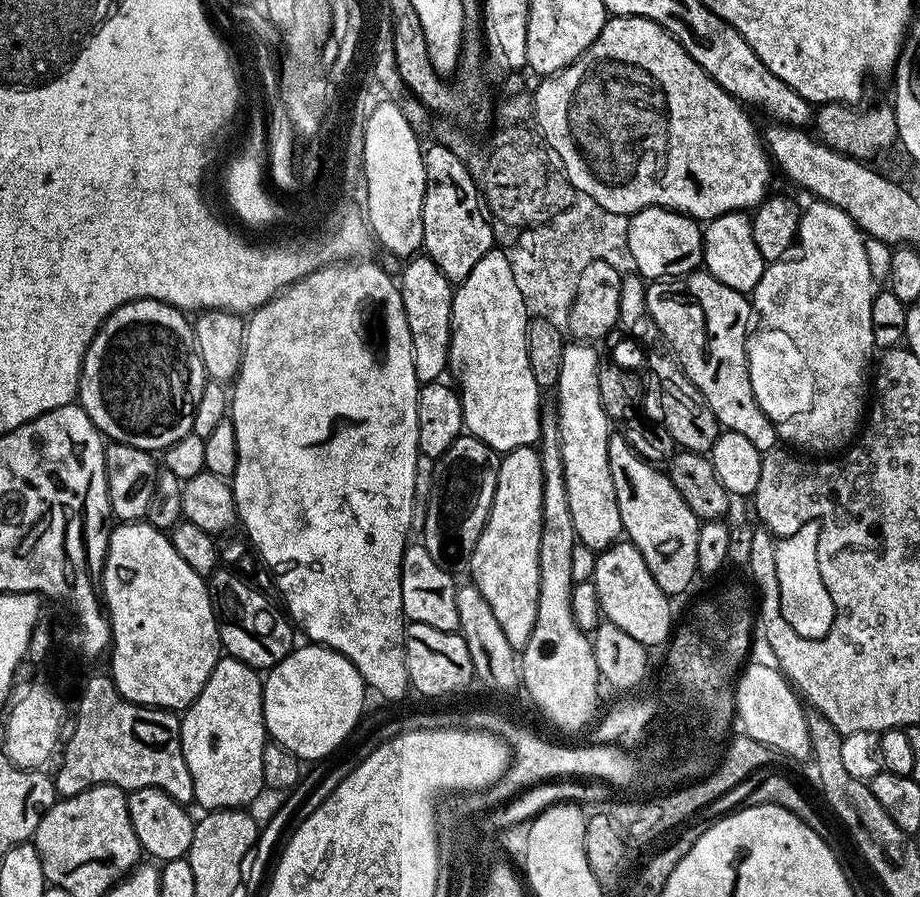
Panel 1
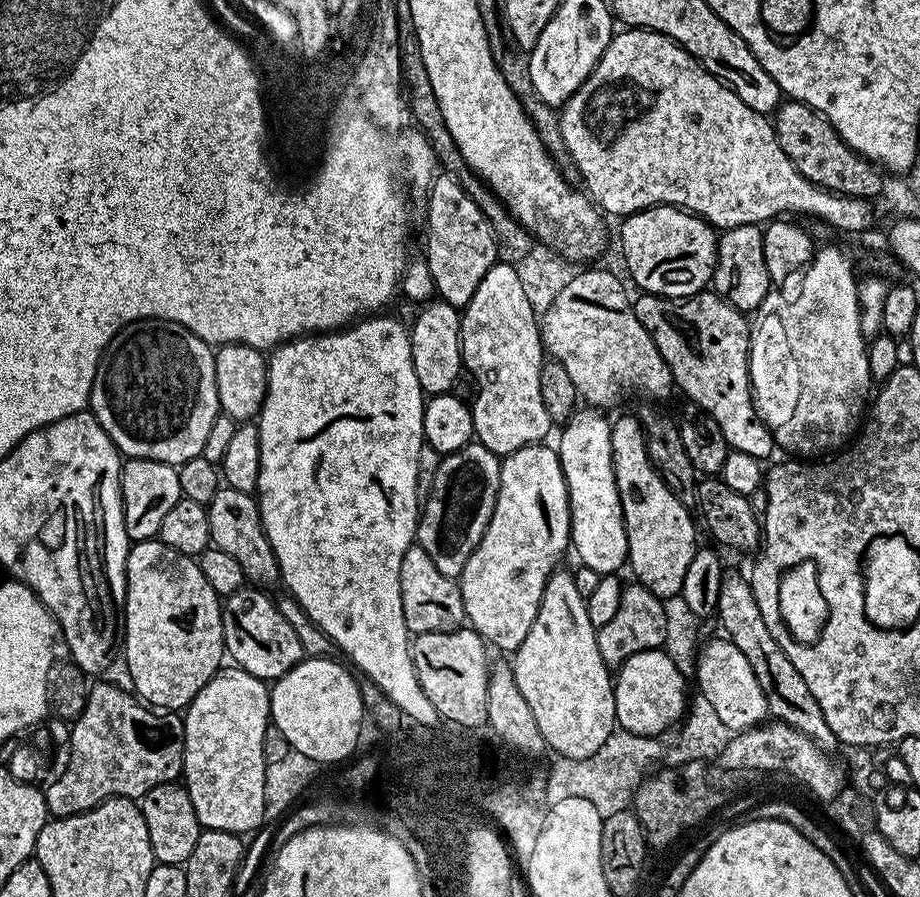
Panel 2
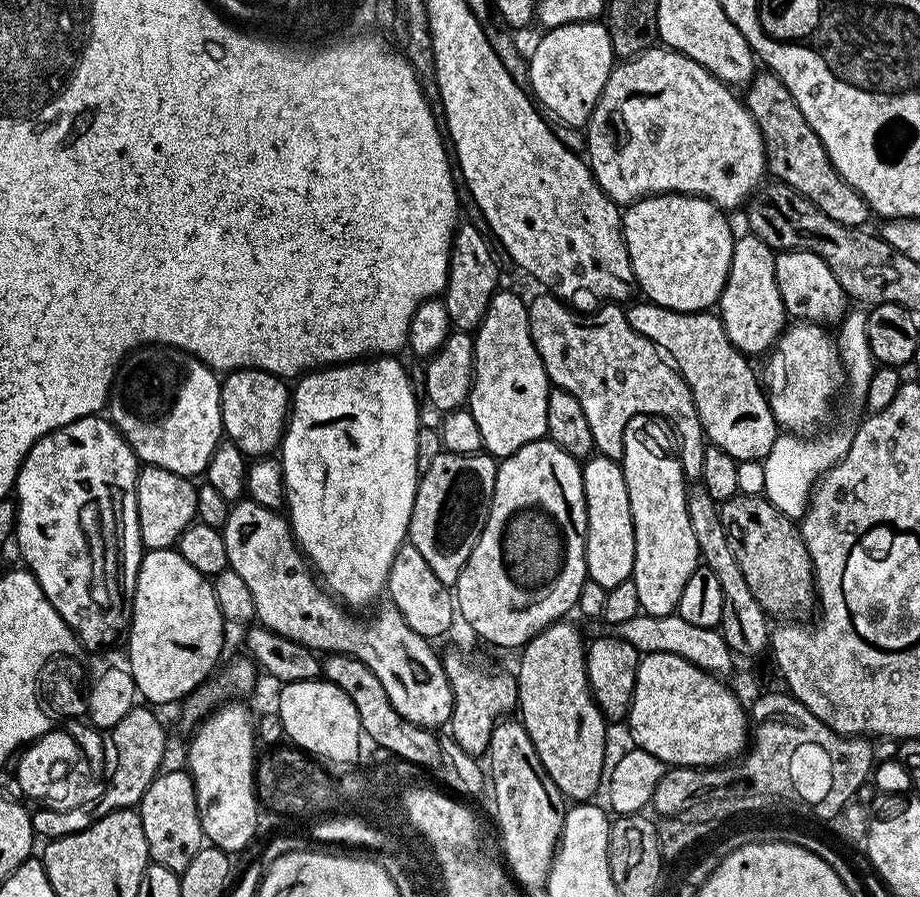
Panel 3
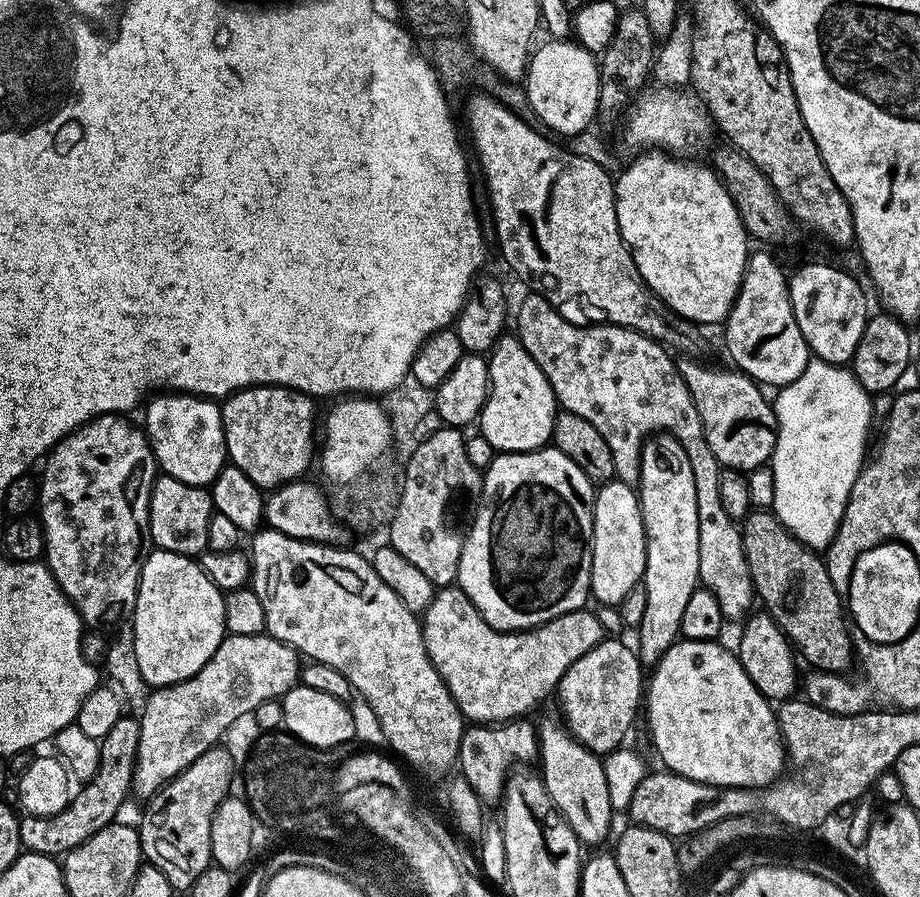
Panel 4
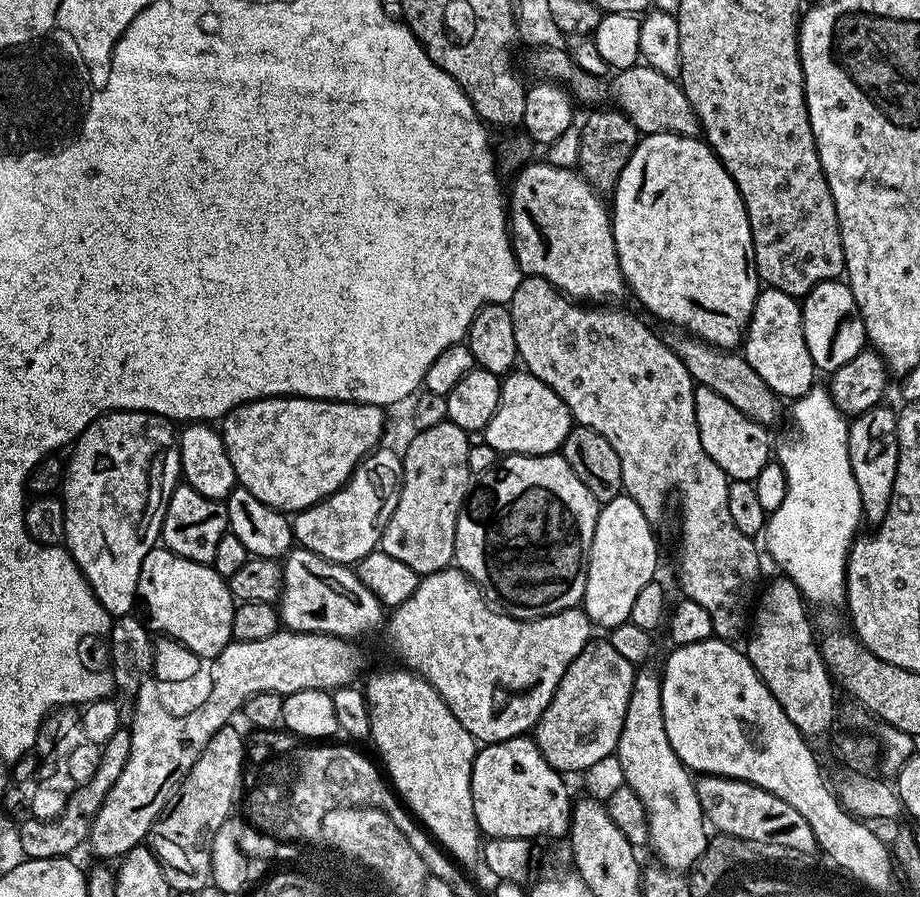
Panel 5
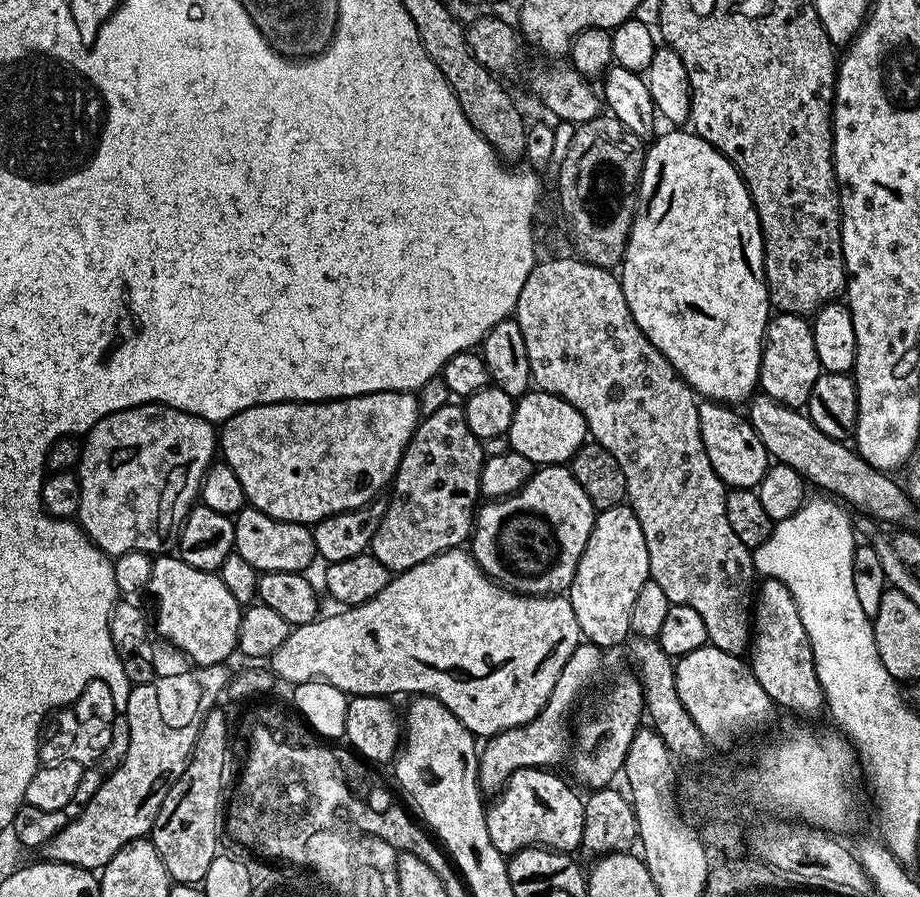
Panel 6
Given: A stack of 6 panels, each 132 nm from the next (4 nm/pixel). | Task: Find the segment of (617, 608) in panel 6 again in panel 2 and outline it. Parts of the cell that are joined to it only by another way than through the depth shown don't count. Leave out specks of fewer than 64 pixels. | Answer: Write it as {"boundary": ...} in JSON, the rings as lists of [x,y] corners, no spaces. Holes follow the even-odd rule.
{"boundary":[[[591,406],[573,412],[568,423],[559,429],[558,451],[570,502],[571,551],[576,551],[583,567],[610,576],[628,564],[628,539],[612,465],[612,425],[604,416],[607,415],[603,411]]]}

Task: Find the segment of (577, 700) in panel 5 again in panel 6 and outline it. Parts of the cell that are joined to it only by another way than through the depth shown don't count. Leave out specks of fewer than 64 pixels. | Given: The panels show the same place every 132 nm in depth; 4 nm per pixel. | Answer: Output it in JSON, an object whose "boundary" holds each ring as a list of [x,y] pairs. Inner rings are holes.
{"boundary":[[[581,642],[570,654],[566,666],[562,666],[562,674],[558,674],[558,682],[554,682],[554,690],[546,702],[546,706],[530,722],[517,728],[500,732],[497,736],[487,737],[488,744],[479,749],[480,765],[478,778],[481,793],[485,797],[495,797],[504,788],[505,782],[518,770],[523,768],[551,769],[552,764],[565,763],[570,752],[570,724],[568,728],[568,711],[579,692],[584,692],[596,680],[600,667],[604,664],[605,653],[596,644]]]}

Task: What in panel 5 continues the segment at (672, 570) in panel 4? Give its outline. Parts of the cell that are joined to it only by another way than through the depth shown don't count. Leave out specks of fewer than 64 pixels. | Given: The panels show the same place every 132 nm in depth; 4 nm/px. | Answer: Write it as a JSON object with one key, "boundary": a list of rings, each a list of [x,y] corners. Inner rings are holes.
{"boundary":[[[648,667],[635,669],[630,702],[626,702],[626,722],[622,722],[622,734],[614,755],[621,762],[625,785],[632,788],[644,804],[650,848],[656,851],[655,859],[665,868],[688,870],[706,850],[710,832],[698,802],[693,773],[680,761],[678,754],[674,754],[674,746],[670,746],[670,738],[666,738],[661,673]]]}

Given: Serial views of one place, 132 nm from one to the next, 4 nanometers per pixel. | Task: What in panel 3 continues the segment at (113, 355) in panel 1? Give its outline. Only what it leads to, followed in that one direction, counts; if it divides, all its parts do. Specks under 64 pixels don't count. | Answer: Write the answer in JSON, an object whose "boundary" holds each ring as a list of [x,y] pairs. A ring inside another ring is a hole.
{"boundary":[[[141,346],[129,352],[120,361],[120,366],[116,369],[116,377],[112,379],[112,391],[108,394],[106,416],[107,419],[112,421],[113,426],[123,434],[125,442],[132,447],[132,453],[136,455],[137,461],[143,462],[145,465],[153,464],[162,470],[170,470],[179,476],[196,478],[199,472],[200,475],[207,473],[210,458],[222,439],[224,423],[222,422],[222,410],[220,409],[220,382],[221,377],[217,373],[207,368],[199,358],[191,356],[188,352],[182,352],[178,348],[167,346]]]}

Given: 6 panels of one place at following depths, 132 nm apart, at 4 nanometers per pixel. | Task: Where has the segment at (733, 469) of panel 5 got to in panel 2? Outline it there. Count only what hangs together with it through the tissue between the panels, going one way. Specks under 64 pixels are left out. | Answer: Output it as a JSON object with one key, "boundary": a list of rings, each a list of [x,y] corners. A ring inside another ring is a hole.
{"boundary":[[[712,290],[680,300],[640,294],[633,299],[632,309],[668,363],[675,387],[679,391],[681,388],[691,403],[708,412],[722,426],[729,449],[767,461],[774,441],[772,431],[760,419],[752,400],[752,382],[748,379],[749,317]]]}

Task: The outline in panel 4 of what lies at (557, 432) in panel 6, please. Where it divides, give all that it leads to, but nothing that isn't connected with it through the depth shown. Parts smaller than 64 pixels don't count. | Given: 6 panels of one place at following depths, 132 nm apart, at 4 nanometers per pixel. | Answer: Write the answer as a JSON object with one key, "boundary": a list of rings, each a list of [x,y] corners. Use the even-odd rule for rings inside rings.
{"boundary":[[[505,334],[492,347],[488,361],[488,397],[480,411],[478,432],[497,453],[534,452],[551,441],[558,405],[556,395],[538,362],[530,358],[520,337]]]}

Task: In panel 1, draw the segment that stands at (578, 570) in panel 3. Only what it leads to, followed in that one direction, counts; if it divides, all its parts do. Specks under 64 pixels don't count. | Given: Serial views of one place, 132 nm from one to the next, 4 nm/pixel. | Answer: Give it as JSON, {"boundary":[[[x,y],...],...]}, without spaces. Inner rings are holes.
{"boundary":[[[535,447],[515,448],[513,452],[503,453],[498,470],[498,482],[494,490],[494,498],[490,506],[490,514],[482,534],[478,538],[478,546],[474,546],[474,554],[470,565],[471,583],[482,590],[482,598],[494,610],[494,618],[498,618],[502,626],[502,634],[510,641],[510,646],[522,650],[530,638],[536,625],[538,614],[538,538],[542,530],[542,462],[539,451]]]}

